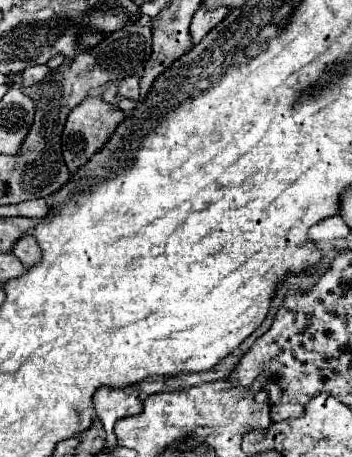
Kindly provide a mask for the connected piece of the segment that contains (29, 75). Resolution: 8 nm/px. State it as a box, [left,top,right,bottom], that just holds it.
[23,65,51,87]

